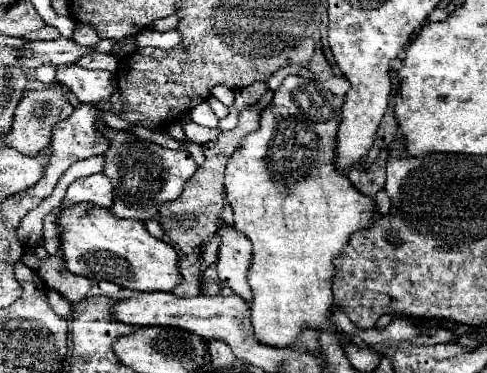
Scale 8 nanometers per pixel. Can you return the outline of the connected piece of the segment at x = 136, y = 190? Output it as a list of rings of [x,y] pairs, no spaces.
[[[100,113],[98,127],[106,135],[106,139],[110,139],[110,151],[104,153],[106,157],[104,175],[110,177],[116,189],[114,207],[110,211],[122,219],[140,219],[140,221],[158,219],[158,203],[174,201],[176,197],[180,197],[184,183],[196,173],[198,165],[186,151],[172,151],[152,141],[138,139],[128,131],[110,129],[100,119]]]

